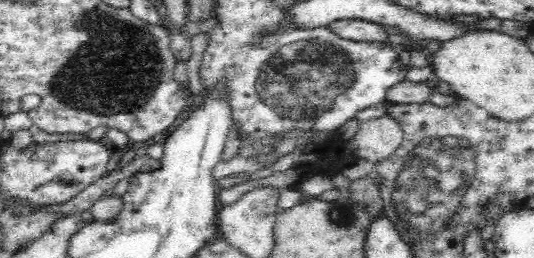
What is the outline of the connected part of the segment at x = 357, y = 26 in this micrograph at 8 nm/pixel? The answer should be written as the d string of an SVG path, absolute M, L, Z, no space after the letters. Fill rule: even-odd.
M338 20L330 22L327 28L345 40L387 42L388 31L368 21Z

